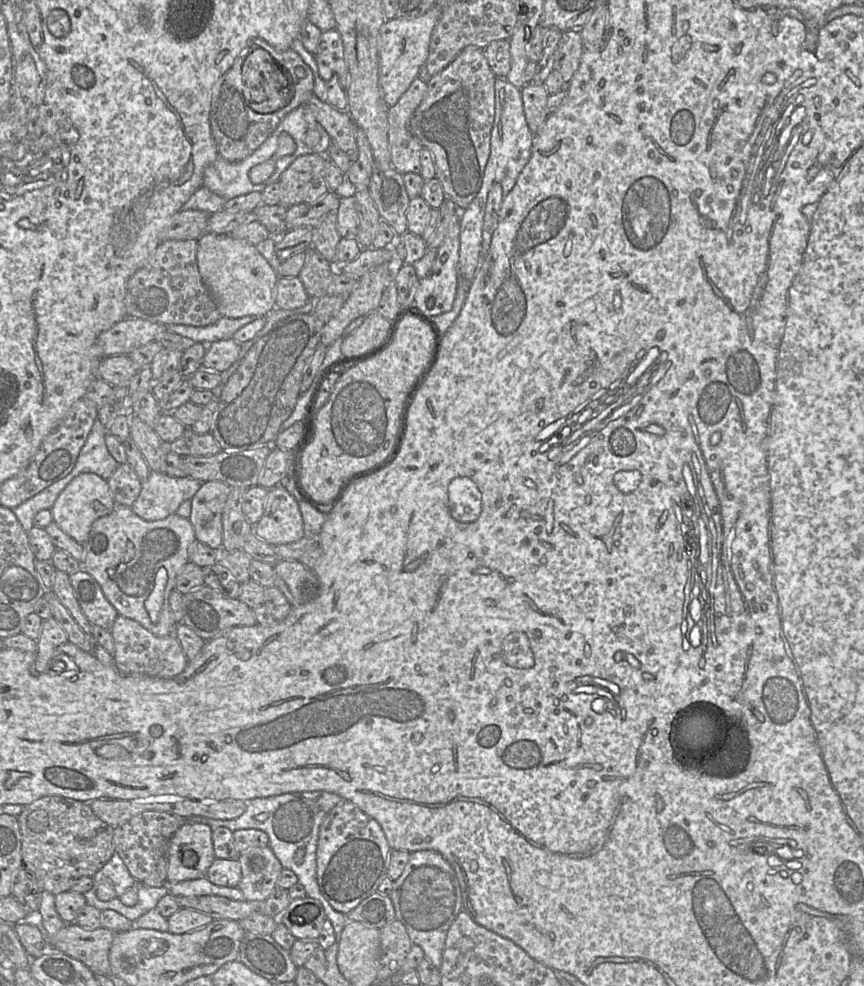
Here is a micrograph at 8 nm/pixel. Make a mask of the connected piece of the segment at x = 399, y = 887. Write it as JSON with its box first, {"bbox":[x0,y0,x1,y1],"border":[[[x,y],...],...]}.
{"bbox":[389,851,463,970],"border":[[[435,851],[411,852],[402,874],[393,882],[389,898],[396,920],[405,926],[412,943],[421,947],[425,958],[439,970],[448,930],[463,909],[461,887],[451,866]]]}

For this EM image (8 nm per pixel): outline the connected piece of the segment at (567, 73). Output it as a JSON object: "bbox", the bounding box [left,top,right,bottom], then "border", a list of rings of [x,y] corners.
{"bbox":[554,30,584,83],"border":[[[569,30],[562,36],[555,52],[554,70],[569,83],[579,68],[584,53],[583,41],[580,31]]]}

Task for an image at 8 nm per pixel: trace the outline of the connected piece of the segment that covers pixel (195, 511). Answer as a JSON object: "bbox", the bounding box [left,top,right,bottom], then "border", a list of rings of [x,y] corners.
{"bbox":[188,481,230,549],"border":[[[208,481],[191,498],[188,519],[194,528],[195,538],[212,549],[217,549],[222,544],[222,511],[229,493],[230,487],[227,484]]]}

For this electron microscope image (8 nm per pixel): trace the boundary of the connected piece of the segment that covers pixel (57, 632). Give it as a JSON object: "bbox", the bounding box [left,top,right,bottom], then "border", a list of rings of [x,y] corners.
{"bbox":[33,617,67,673],"border":[[[53,617],[42,620],[33,669],[40,673],[45,672],[49,668],[54,650],[67,642],[65,631]]]}

